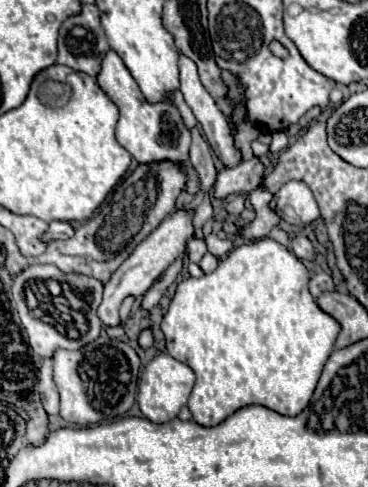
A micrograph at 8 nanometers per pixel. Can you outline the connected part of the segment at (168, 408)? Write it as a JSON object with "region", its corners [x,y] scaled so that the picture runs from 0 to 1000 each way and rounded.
{"region":[[[435,727],[424,731],[391,760],[391,768],[380,772],[380,801],[372,809],[372,830],[386,842],[386,850],[424,867],[424,871],[440,871],[440,867],[462,867],[484,854],[489,838],[511,825],[511,813],[522,805],[522,793],[527,793],[527,764],[511,747],[500,743],[484,743],[473,739],[467,731],[457,727]]]}

